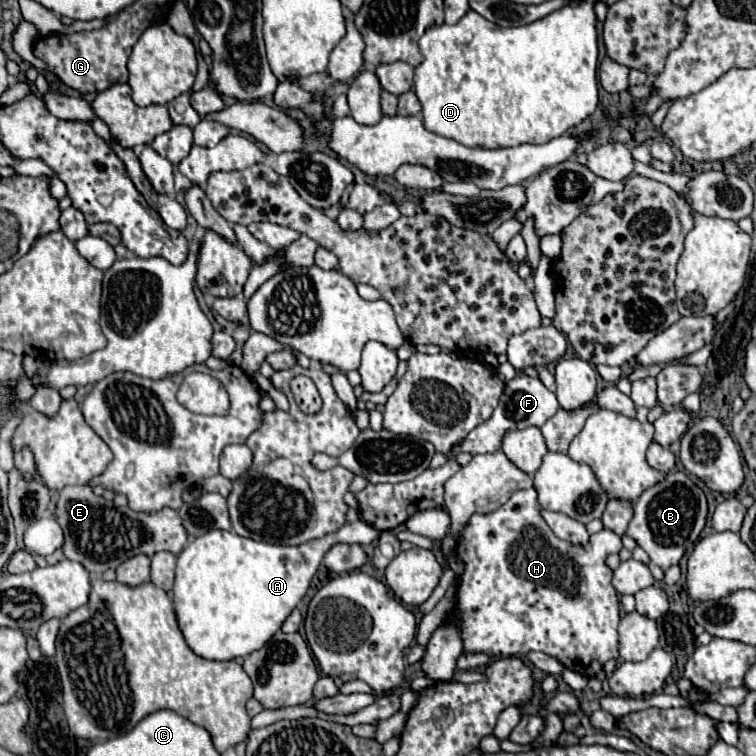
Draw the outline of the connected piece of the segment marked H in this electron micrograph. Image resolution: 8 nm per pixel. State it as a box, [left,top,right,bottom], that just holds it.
[446,488,622,678]

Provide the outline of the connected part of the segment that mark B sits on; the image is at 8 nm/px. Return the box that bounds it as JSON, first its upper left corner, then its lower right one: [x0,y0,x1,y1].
[626,472,708,580]

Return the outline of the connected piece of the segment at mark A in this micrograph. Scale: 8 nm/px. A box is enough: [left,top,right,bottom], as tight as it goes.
[172,520,380,660]

